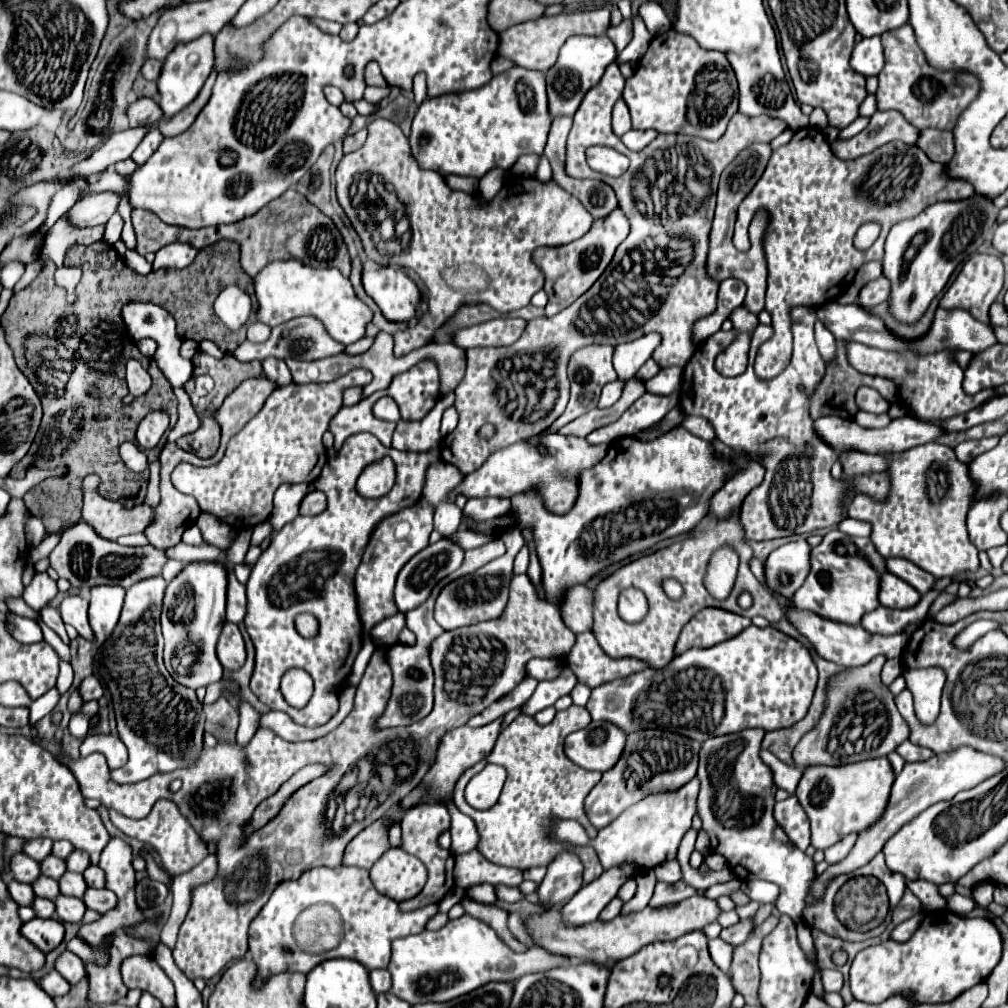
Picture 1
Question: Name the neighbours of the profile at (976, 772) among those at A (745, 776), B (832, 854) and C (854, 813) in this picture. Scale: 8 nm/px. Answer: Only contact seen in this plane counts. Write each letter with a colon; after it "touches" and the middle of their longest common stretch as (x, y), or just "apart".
A: touches (810, 885)
B: touches (847, 853)
C: touches (882, 810)

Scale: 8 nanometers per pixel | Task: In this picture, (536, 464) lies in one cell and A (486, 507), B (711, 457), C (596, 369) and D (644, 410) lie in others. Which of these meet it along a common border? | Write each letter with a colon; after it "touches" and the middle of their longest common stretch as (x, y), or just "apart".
A: touches (489, 496)
B: touches (576, 487)
C: touches (547, 433)
D: touches (597, 443)

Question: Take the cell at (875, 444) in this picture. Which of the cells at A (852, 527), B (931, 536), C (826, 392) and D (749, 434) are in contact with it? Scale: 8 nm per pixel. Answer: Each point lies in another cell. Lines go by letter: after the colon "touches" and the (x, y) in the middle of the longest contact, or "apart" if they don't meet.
A: apart
B: touches (904, 451)
C: touches (834, 415)
D: touches (822, 440)

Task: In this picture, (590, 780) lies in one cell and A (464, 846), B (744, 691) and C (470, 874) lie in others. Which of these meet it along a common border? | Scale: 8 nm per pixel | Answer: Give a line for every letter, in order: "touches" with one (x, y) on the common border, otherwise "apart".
A: touches (471, 818)
B: touches (589, 713)
C: touches (498, 864)

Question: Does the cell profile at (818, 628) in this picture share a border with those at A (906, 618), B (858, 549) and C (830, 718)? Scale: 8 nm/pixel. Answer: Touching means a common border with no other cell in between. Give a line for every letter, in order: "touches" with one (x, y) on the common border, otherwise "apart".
A: touches (878, 632)
B: touches (839, 621)
C: touches (867, 662)

